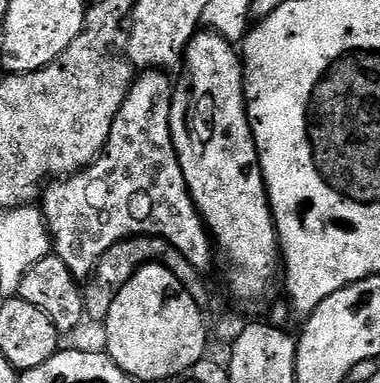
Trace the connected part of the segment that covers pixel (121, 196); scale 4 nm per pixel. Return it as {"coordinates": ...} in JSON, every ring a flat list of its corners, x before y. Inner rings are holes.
{"coordinates":[[149,69,141,72,133,80,118,115,114,119,114,127,110,131,110,139,104,144,100,156,86,169,73,173,67,179,56,179,43,190,42,212,52,238,52,248,55,256,70,267,77,279,87,279,96,269,98,259,127,237,143,237,151,235,164,237,182,255,193,259,201,259,208,253,210,234,208,226,188,190,186,179,182,175,182,167,178,163,176,148,172,142,170,127,170,111,172,110,172,95,174,81,168,78,167,72]]}

